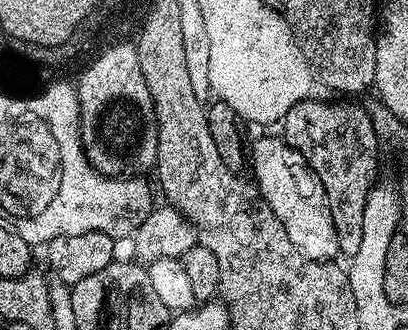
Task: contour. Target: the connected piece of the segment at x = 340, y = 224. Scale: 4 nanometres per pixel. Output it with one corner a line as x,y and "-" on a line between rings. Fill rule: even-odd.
321,101
300,102
291,108
283,120
283,137
290,148
305,157
304,165
313,169
312,177
319,183
331,208
337,249
342,255
351,256
359,249
363,237
363,208
367,204
369,190
378,181
379,135
366,111
364,114
353,106

